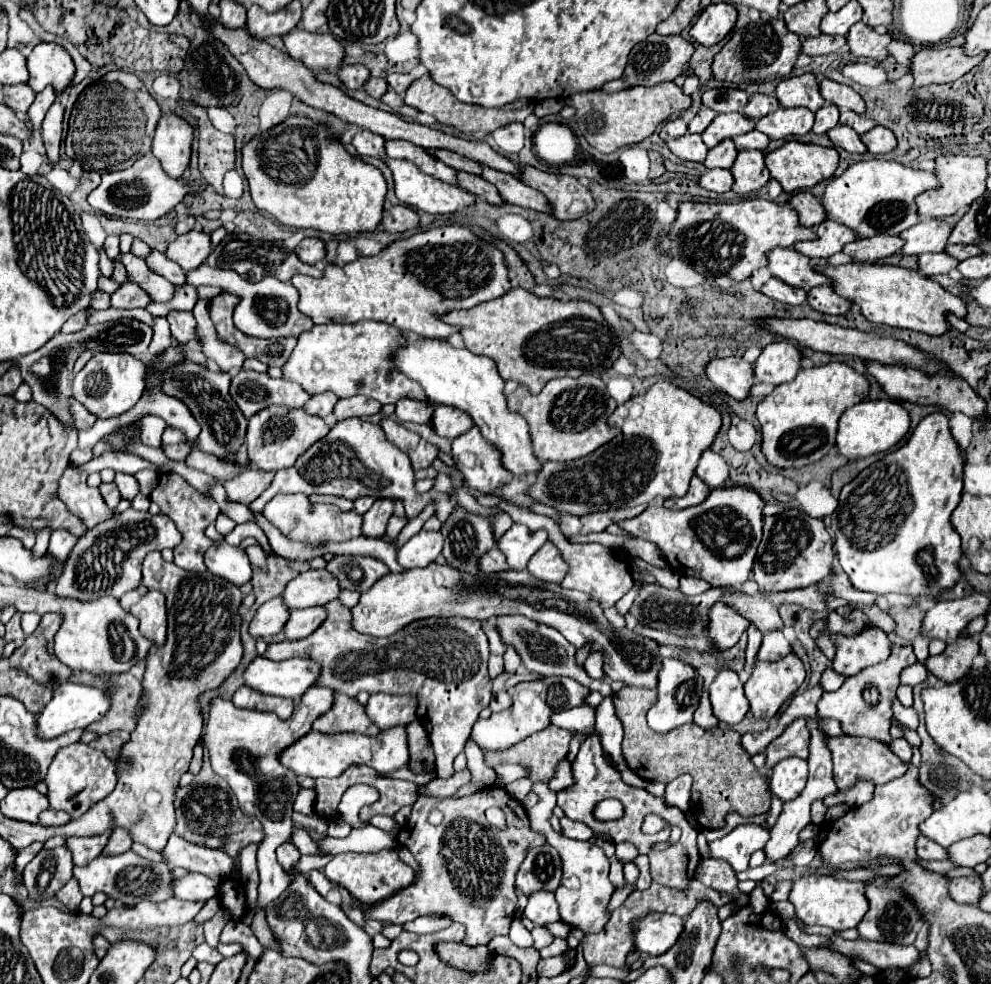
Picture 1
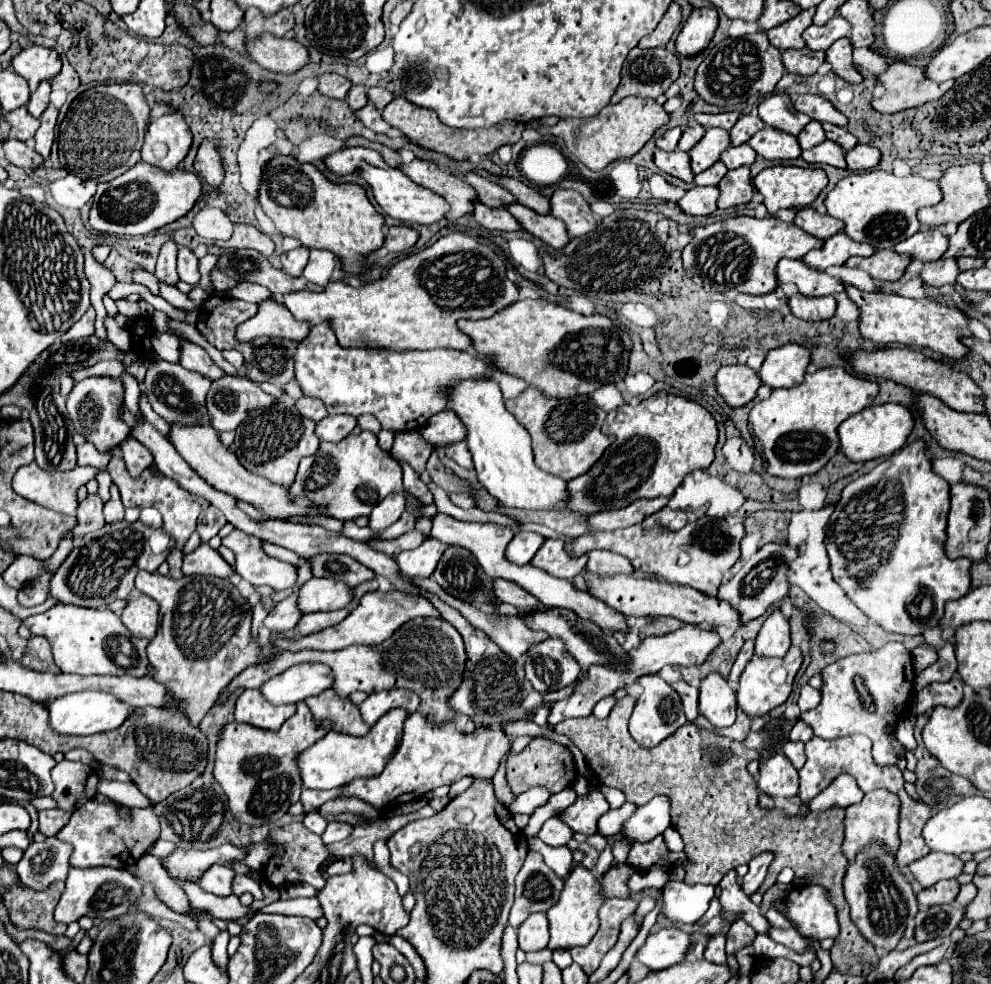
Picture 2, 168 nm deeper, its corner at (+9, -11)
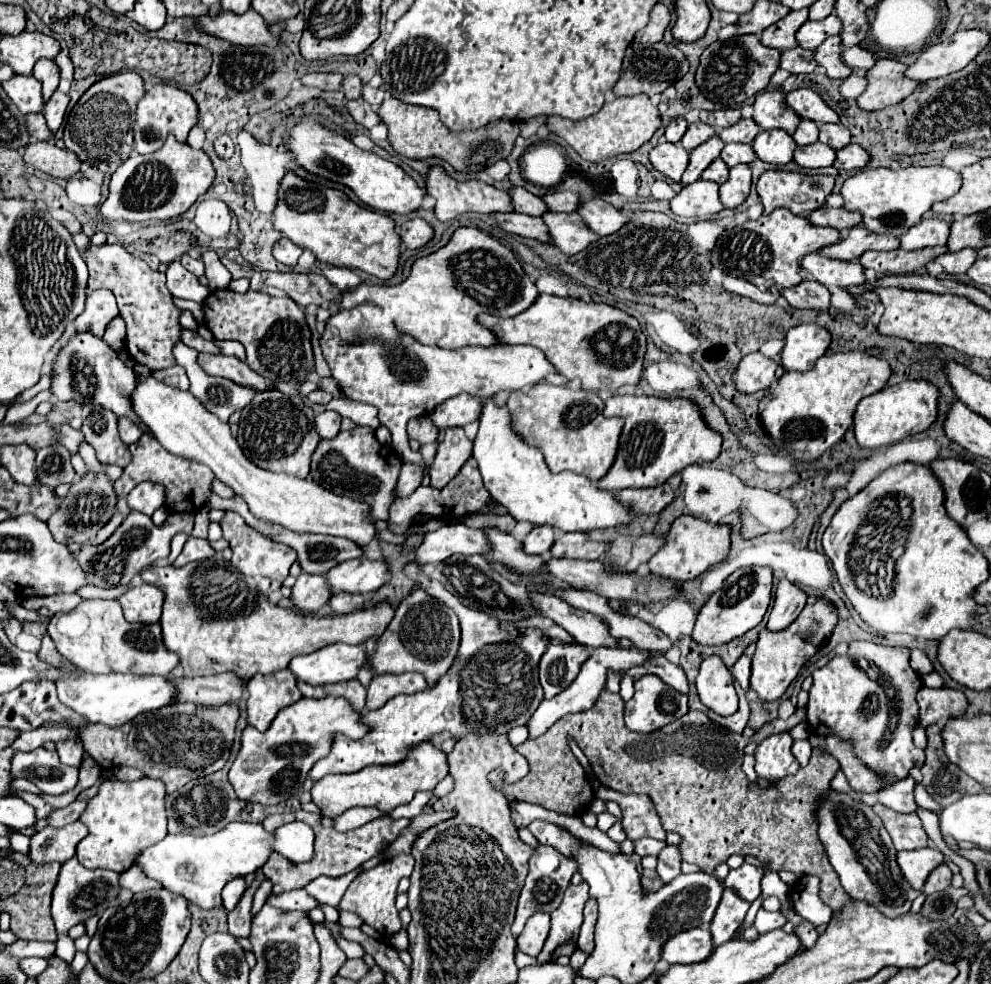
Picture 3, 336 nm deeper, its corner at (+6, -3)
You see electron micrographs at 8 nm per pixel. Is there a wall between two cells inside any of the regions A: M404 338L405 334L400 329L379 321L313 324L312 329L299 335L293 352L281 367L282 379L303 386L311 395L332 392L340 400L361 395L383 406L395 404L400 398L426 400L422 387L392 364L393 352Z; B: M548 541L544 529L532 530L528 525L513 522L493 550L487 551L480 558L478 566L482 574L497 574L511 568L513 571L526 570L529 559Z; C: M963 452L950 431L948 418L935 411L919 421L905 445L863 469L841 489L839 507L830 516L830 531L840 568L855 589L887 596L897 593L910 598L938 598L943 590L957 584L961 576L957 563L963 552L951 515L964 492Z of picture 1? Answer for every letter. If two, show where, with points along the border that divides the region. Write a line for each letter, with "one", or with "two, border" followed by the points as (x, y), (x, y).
A: one
B: two, border (495, 546), (504, 555), (505, 561), (510, 567)
C: one

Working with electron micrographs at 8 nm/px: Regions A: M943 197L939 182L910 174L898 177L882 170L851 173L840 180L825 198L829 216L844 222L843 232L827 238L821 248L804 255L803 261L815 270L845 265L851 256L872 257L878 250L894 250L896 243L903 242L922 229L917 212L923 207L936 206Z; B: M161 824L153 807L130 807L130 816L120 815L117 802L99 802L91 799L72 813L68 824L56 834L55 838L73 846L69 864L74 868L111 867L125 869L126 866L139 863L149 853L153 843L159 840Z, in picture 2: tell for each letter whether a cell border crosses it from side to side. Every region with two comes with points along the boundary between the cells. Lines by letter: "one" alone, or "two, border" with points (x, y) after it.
A: two, border (843, 232), (853, 240), (869, 244), (877, 250)
B: one

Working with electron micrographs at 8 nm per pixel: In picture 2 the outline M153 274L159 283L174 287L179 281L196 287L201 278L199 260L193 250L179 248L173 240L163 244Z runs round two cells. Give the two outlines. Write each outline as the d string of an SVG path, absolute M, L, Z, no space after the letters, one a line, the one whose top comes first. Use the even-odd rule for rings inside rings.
M170 240L163 244L155 264L155 272L153 272L159 283L177 287L180 281L177 274L178 249L176 241Z
M179 248L177 250L177 274L180 281L196 287L201 278L199 271L199 260L190 248Z

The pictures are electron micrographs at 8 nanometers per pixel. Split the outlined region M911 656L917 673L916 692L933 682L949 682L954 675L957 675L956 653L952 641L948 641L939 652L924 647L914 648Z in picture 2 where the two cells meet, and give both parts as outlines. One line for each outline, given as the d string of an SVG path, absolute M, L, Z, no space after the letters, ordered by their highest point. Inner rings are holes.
M948 641L946 645L939 650L936 662L916 674L916 692L923 690L923 687L933 682L949 682L954 675L957 675L956 653L954 651L954 643Z
M918 647L911 651L911 656L914 670L916 673L919 673L936 662L938 652L930 648Z

